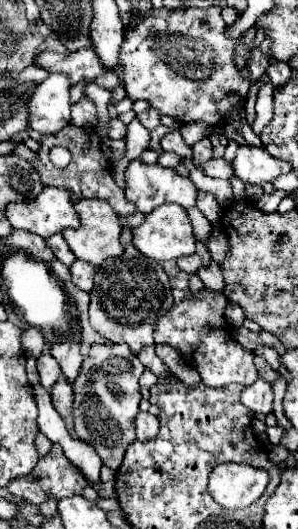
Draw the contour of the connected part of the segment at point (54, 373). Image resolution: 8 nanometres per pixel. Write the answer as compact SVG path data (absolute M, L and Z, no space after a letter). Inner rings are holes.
M42 352L38 356L38 374L40 374L40 384L46 390L52 390L54 382L60 376L60 366L58 366L58 362L48 352Z

